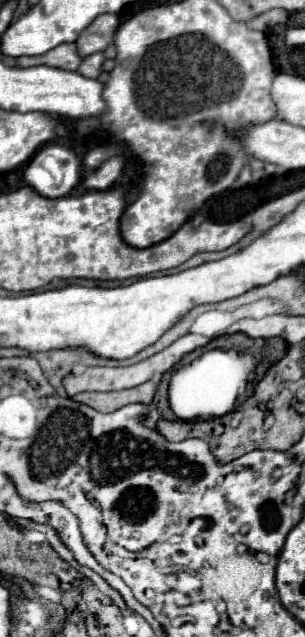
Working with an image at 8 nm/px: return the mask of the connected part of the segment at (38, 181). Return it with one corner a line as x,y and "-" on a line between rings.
47,144
29,160
23,178
41,196
61,198
81,180
81,162
71,148

